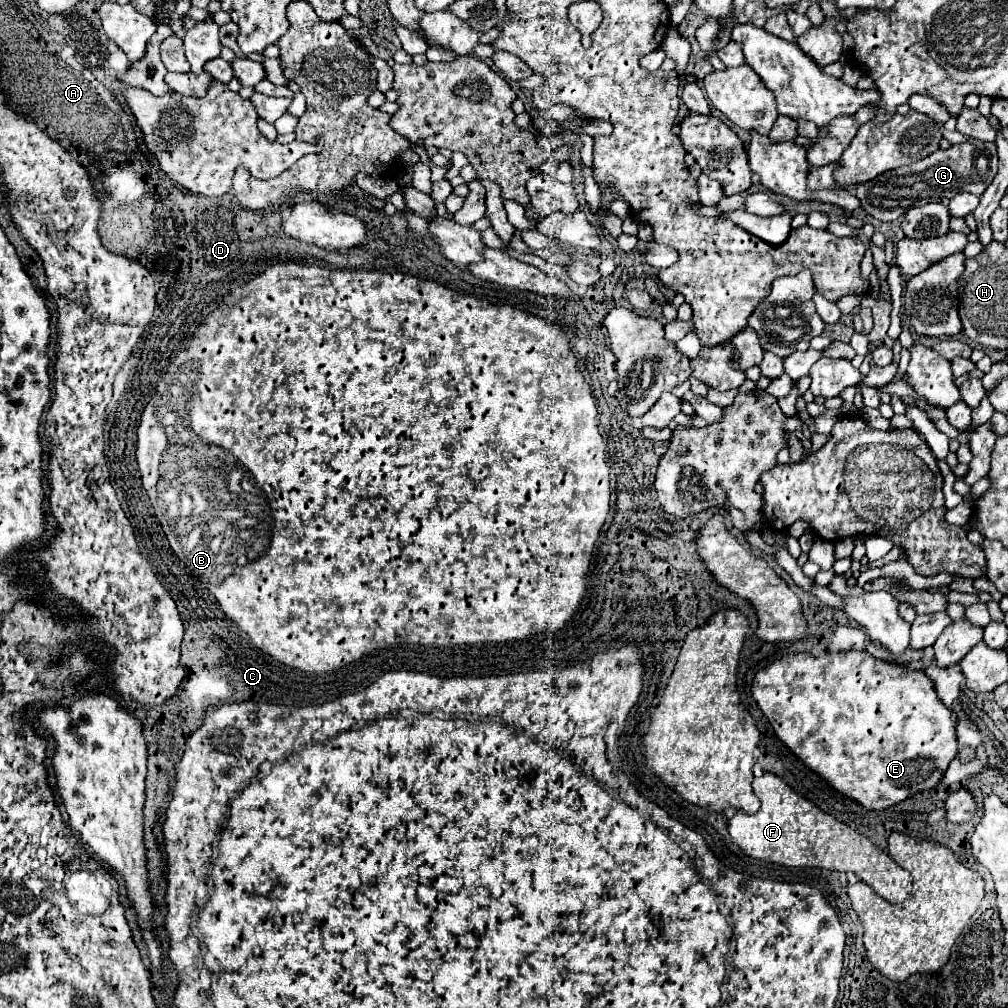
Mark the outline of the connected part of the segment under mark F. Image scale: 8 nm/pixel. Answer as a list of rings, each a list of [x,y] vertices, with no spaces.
[[[764,773],[760,779],[754,779],[752,789],[754,789],[756,797],[760,799],[760,811],[754,815],[736,813],[728,821],[728,831],[730,831],[732,841],[748,857],[786,865],[786,867],[818,867],[818,869],[828,869],[828,871],[852,871],[854,875],[860,877],[860,881],[870,885],[882,899],[886,899],[890,903],[902,903],[908,897],[908,891],[912,887],[912,875],[908,871],[904,871],[902,867],[898,867],[892,861],[892,857],[886,851],[878,849],[868,837],[864,837],[862,833],[854,831],[852,827],[836,821],[832,815],[822,813],[816,805],[812,805],[808,799],[804,799],[802,795],[792,791],[782,779],[778,779],[772,773]]]

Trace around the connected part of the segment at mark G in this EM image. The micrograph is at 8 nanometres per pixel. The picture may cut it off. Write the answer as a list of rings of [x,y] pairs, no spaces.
[[[984,141],[962,143],[952,145],[946,151],[936,151],[926,159],[892,169],[888,173],[882,173],[880,177],[874,177],[864,185],[858,185],[856,197],[860,199],[860,209],[866,215],[878,221],[894,221],[916,205],[952,199],[958,193],[972,193],[980,197],[992,183],[996,171],[998,171],[998,155],[994,143]]]

